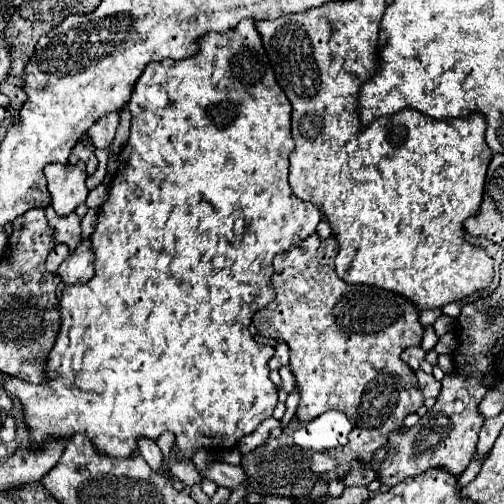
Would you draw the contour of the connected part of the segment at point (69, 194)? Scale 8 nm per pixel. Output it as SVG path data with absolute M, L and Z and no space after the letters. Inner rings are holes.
M85 163L47 165L45 177L47 177L47 189L53 197L51 207L57 211L57 215L69 215L81 203L85 203L89 193L89 189L85 187L85 179L87 179Z

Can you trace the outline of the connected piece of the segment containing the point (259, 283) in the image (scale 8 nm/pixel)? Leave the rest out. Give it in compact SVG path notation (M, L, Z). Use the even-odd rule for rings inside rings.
M243 19L233 31L225 35L205 35L199 41L199 53L189 59L163 59L159 63L147 65L127 105L133 115L131 137L121 149L119 169L113 177L113 183L109 185L109 199L99 209L97 229L91 235L95 251L95 277L85 285L67 285L63 289L59 305L61 331L53 351L49 353L49 363L45 367L47 380L33 384L17 377L5 377L1 385L15 401L21 403L23 421L29 429L31 449L41 449L47 439L71 439L73 435L81 433L91 439L97 453L115 459L127 459L137 453L137 441L141 437L157 441L163 431L173 431L177 445L175 461L189 461L193 459L197 449L235 447L239 437L253 433L261 421L273 415L273 409L277 405L277 389L269 379L267 365L273 357L273 347L255 343L249 333L249 325L255 311L265 307L275 297L271 285L273 257L313 235L317 223L321 221L321 211L313 203L297 199L287 183L289 153L295 147L291 139L291 103L275 81L253 19Z

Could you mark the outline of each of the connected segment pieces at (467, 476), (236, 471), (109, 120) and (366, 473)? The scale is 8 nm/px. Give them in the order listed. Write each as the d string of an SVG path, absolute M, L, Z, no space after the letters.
M472 459L465 471L458 477L457 487L461 489L470 483L479 473L482 461L479 459Z
M213 463L203 477L207 477L207 479L215 481L219 487L227 487L231 491L237 489L243 481L247 481L245 471L237 465L229 465L229 463Z
M119 113L105 115L105 119L97 119L97 123L93 123L93 127L87 131L93 141L93 147L107 149L115 137L117 125L119 125Z
M357 463L355 467L349 469L349 473L345 475L343 483L345 487L353 487L353 485L369 485L375 479L375 471L369 463Z

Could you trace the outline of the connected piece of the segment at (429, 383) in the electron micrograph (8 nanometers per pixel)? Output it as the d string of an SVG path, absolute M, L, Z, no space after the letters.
M417 371L415 375L417 375L417 381L419 381L419 389L421 389L421 393L423 393L425 397L437 397L437 395L439 395L441 383L435 381L433 375L427 375L427 373L423 373L423 371Z

